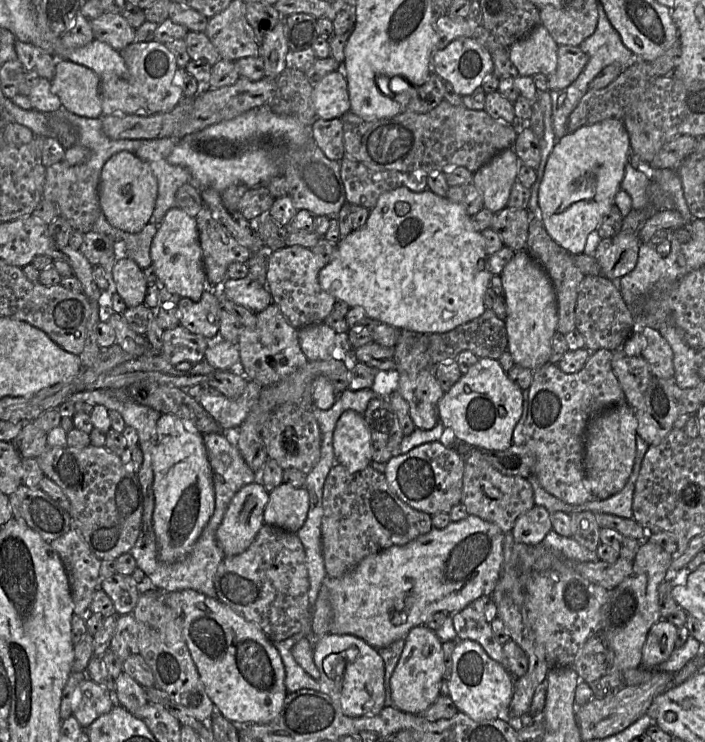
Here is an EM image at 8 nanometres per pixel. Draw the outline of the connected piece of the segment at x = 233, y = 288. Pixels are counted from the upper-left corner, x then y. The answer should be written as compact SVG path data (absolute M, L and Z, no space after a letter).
M249 276L240 279L226 279L220 289L232 302L254 313L263 311L271 303L271 294L266 287Z

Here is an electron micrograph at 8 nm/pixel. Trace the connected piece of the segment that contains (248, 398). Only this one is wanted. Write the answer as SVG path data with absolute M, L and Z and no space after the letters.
M249 380L243 393L231 399L212 387L203 386L198 401L222 429L237 428L257 403L263 387Z

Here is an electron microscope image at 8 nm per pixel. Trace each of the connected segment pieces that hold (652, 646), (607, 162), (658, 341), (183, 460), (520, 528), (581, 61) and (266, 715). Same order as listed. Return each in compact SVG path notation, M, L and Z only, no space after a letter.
M667 619L656 622L649 630L642 649L642 665L645 668L656 668L667 661L675 649L678 638L678 627Z
M606 119L582 127L557 140L538 190L541 220L549 236L571 254L583 254L589 234L614 204L631 156L628 132L622 120Z
M649 326L643 329L636 329L636 331L640 331L646 340L646 346L642 351L642 356L647 361L652 376L664 379L672 378L674 376L673 351L667 340L658 330Z
M163 414L157 421L156 435L152 449L152 527L159 559L165 563L174 563L191 551L215 511L213 474L204 435L191 421Z
M535 505L516 519L510 533L517 542L535 545L542 543L551 530L549 511L543 506Z
M559 45L557 68L548 76L550 90L565 90L580 75L589 60L578 46Z
M194 590L162 593L165 604L181 620L183 638L217 711L237 725L273 721L288 694L285 668L273 641L216 598Z

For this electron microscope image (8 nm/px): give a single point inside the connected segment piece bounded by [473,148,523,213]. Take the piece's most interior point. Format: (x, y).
(494, 180)

